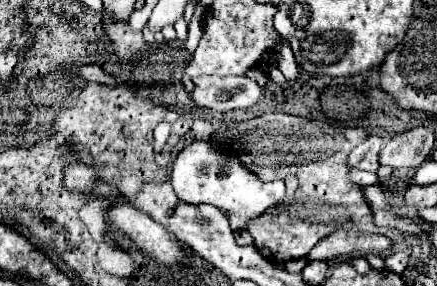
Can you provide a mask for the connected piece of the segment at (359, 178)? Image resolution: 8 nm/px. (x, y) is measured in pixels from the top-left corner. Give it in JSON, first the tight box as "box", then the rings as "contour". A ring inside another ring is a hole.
{"box":[349,168,381,186],"contour":[[[353,168],[349,176],[351,176],[351,182],[355,182],[355,184],[359,184],[359,186],[381,184],[381,182],[379,182],[379,178],[377,178],[377,174],[371,174],[371,172],[363,172],[363,170],[357,170],[357,168]]]}

